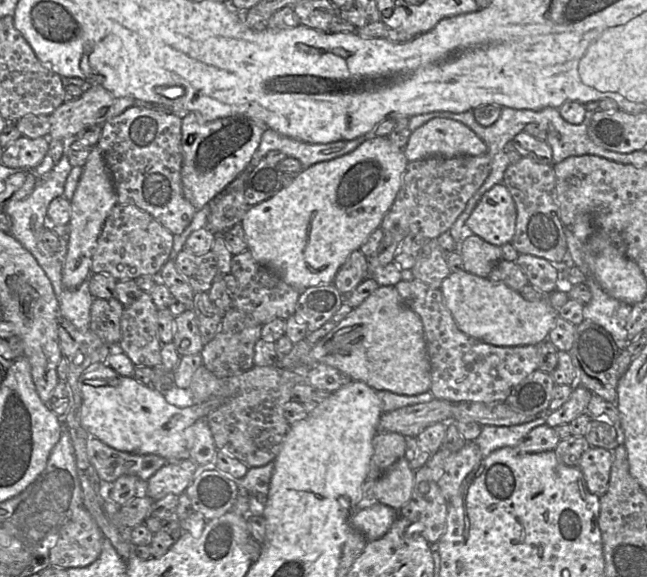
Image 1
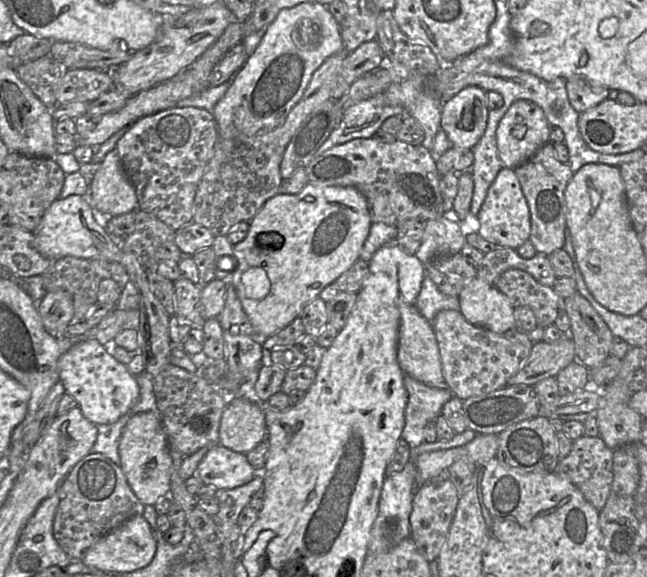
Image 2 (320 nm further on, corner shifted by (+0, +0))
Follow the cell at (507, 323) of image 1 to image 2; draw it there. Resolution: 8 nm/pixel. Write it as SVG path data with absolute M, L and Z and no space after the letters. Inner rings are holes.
M476 276L458 296L460 312L470 324L495 333L516 329L515 308L495 286Z

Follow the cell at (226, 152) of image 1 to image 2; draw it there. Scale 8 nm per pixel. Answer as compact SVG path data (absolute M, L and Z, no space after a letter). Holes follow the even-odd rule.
M305 2L280 10L275 20L266 27L256 50L234 75L225 95L212 111L218 137L251 137L281 126L302 98L315 71L329 57L343 50L340 25L327 6Z

